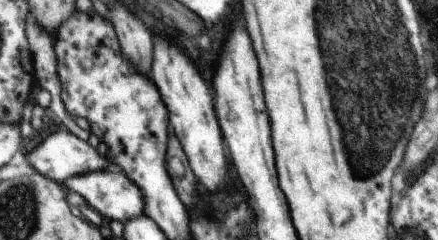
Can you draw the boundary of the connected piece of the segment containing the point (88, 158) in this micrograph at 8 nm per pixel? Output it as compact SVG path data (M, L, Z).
M63 127L61 130L50 134L30 153L26 153L25 160L37 173L52 178L55 182L65 182L68 178L78 174L94 173L111 167L107 153L101 156L93 146L89 145L89 142Z

